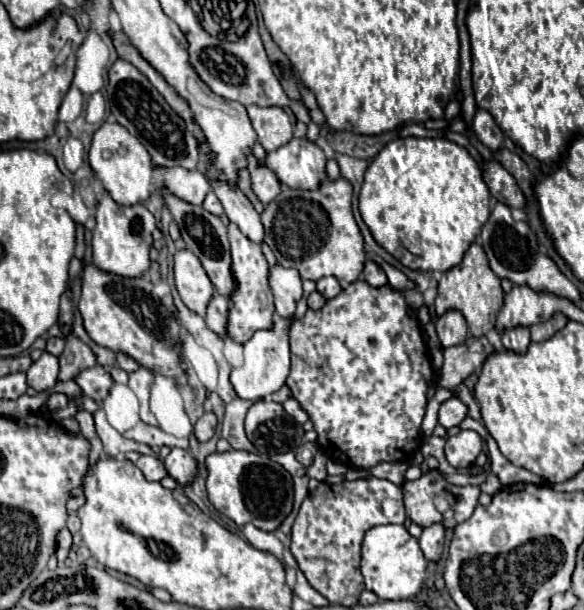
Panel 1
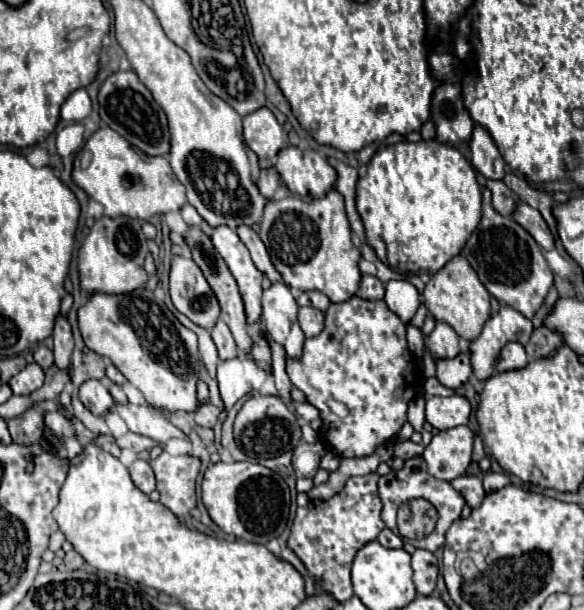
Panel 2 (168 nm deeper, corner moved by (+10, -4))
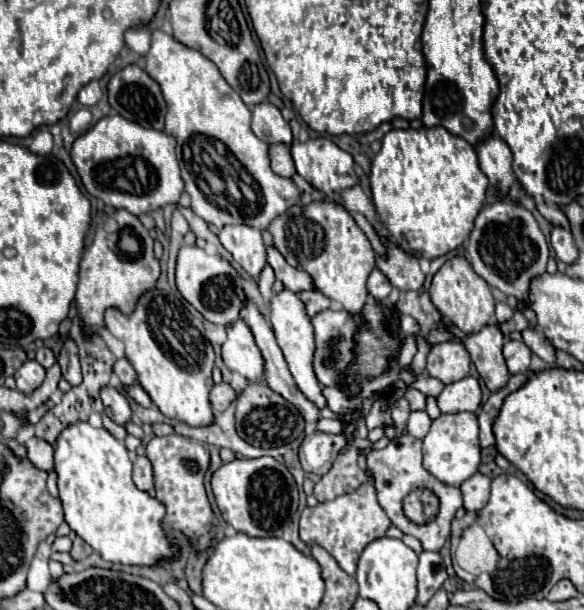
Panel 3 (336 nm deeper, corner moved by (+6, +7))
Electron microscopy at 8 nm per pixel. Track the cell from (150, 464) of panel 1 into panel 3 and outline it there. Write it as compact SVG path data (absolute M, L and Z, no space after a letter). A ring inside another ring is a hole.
M137 456L133 462L133 482L139 490L149 492L153 488L153 468L147 456Z

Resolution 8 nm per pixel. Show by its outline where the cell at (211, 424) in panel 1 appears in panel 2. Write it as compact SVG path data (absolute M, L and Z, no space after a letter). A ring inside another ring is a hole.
M199 405L199 409L195 411L195 423L201 425L201 427L213 427L217 423L217 417L219 417L221 409L213 407L213 405Z

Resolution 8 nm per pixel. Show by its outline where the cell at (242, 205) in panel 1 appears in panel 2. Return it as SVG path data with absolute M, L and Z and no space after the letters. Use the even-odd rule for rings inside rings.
M235 227L235 233L239 235L239 239L245 243L245 247L249 249L251 257L253 257L253 263L271 279L271 281L281 281L281 275L273 269L271 265L271 259L269 259L269 253L263 245L263 241L259 239L259 235L253 231L253 227Z

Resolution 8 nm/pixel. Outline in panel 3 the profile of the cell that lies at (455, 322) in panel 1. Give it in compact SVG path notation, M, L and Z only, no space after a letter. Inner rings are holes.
M459 342L435 344L427 358L427 372L433 378L439 378L443 384L451 384L465 378L469 374L469 368L469 352Z

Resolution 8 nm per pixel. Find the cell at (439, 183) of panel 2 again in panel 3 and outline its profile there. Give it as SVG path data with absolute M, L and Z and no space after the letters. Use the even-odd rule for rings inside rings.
M443 126L387 132L381 142L381 150L371 164L369 180L377 216L395 236L399 248L413 256L425 256L429 260L453 252L469 238L469 232L473 230L473 222L479 210L483 208L487 192L487 176L479 168L475 148L461 136L445 130Z

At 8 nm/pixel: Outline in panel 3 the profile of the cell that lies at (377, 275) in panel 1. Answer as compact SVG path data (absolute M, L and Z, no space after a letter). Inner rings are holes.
M375 268L367 280L367 292L377 300L377 302L383 302L389 294L391 294L391 282L385 278L385 274Z

